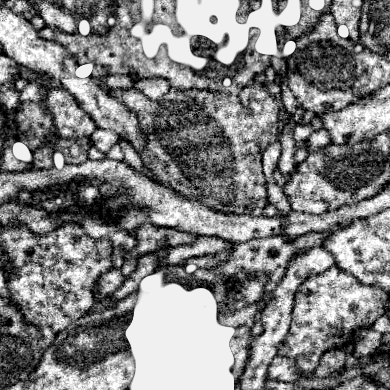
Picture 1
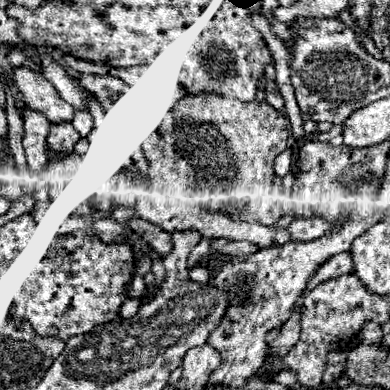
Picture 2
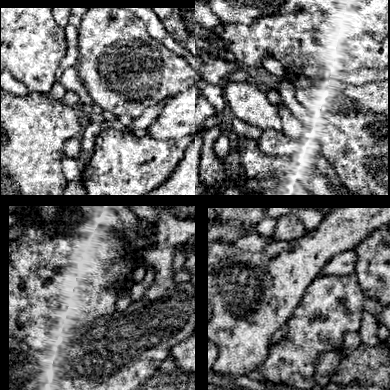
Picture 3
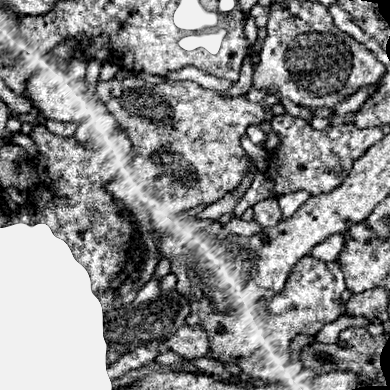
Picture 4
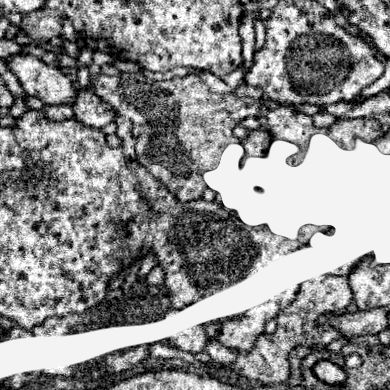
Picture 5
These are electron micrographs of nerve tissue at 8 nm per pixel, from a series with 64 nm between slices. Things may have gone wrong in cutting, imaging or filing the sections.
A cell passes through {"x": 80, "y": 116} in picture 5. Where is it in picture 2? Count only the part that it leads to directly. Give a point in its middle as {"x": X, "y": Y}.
{"x": 63, "y": 137}

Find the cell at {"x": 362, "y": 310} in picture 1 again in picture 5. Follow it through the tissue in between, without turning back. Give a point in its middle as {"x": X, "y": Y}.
{"x": 320, "y": 293}

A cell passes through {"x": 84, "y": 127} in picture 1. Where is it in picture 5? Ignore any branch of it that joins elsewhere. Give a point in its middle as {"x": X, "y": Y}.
{"x": 49, "y": 84}

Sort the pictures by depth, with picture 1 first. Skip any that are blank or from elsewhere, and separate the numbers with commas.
1, 2, 3, 4, 5

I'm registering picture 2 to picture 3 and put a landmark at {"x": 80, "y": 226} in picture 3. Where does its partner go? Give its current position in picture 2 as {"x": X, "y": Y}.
{"x": 84, "y": 216}

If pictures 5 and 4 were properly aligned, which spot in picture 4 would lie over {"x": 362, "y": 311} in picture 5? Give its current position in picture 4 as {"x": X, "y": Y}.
{"x": 355, "y": 294}

